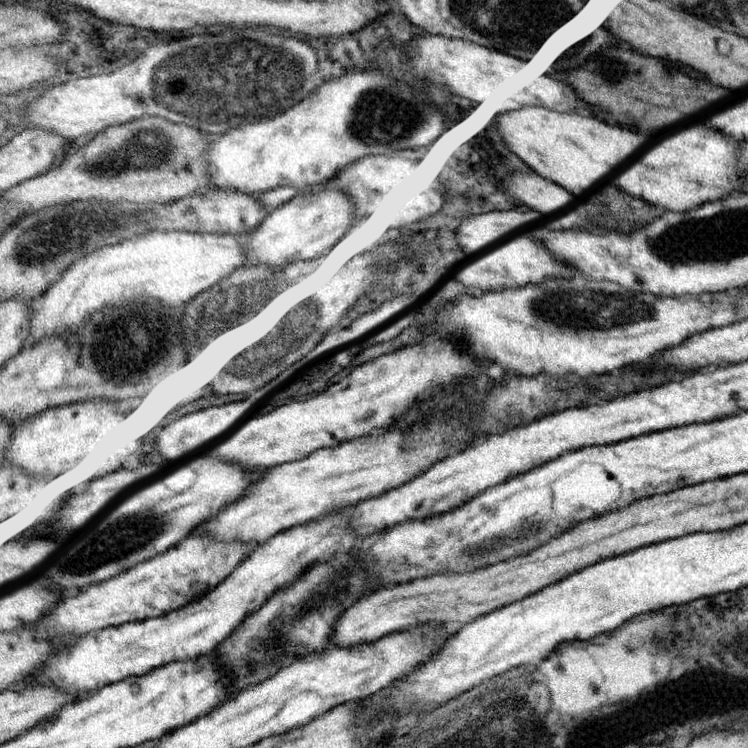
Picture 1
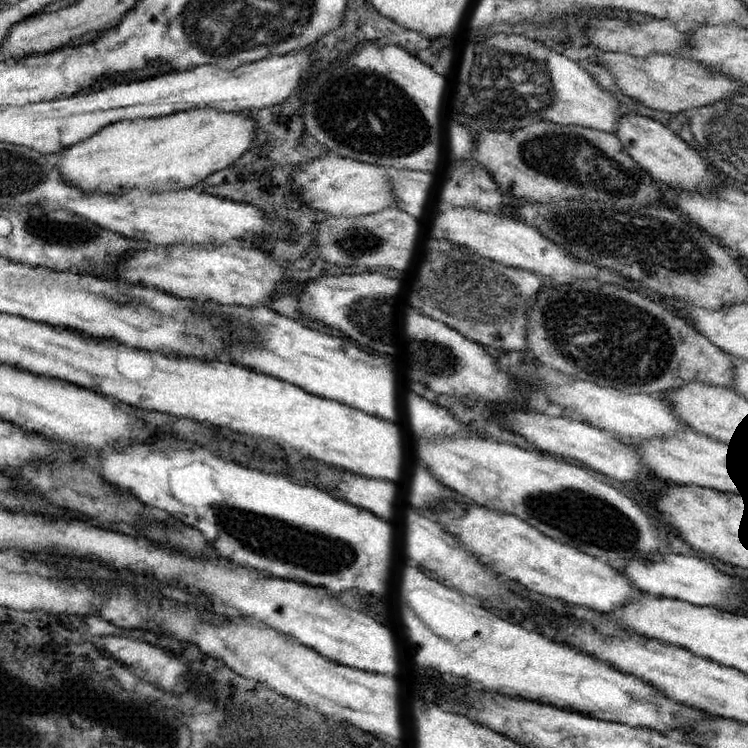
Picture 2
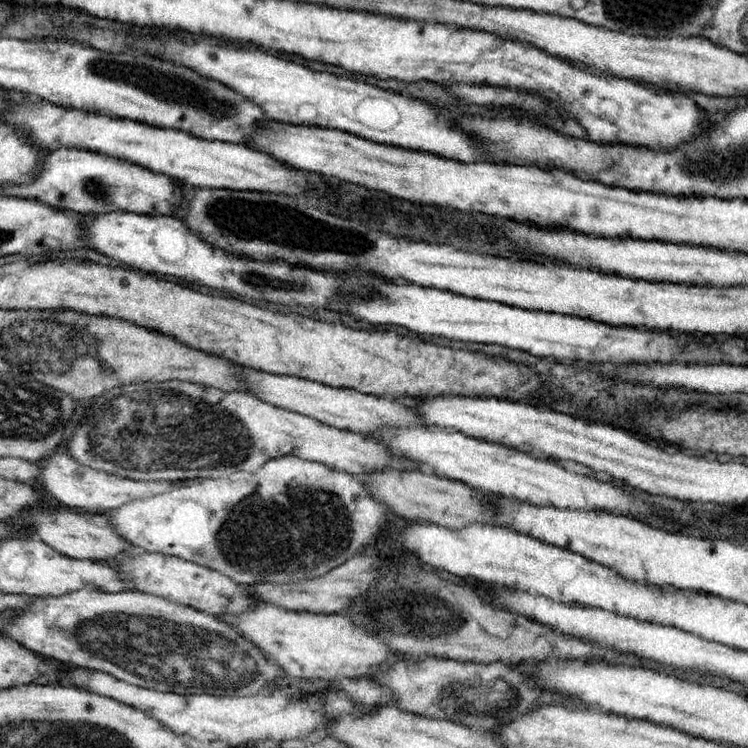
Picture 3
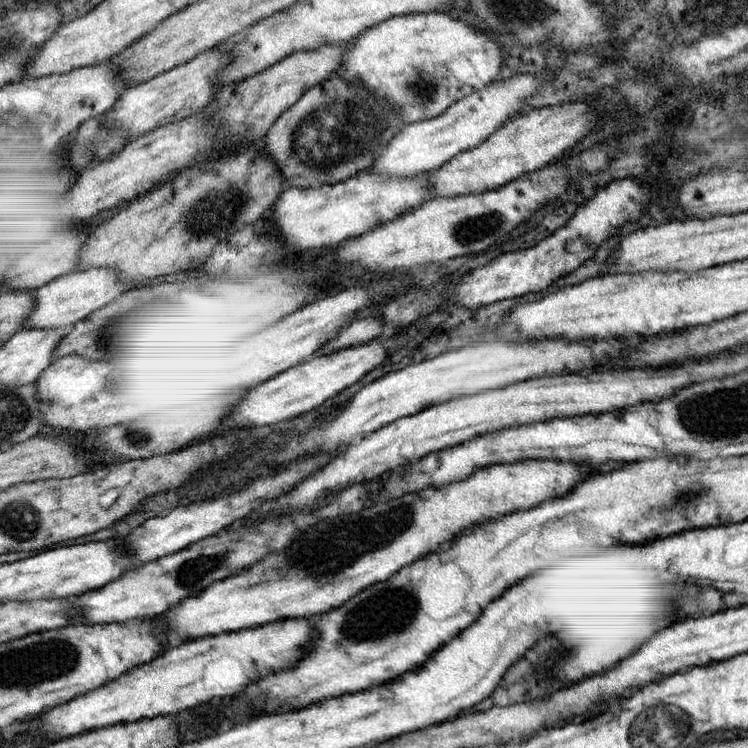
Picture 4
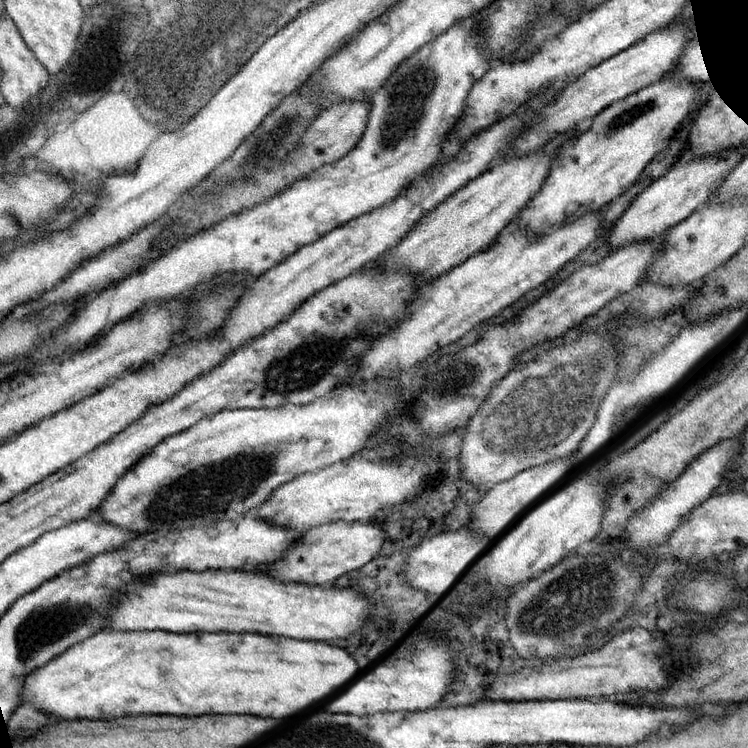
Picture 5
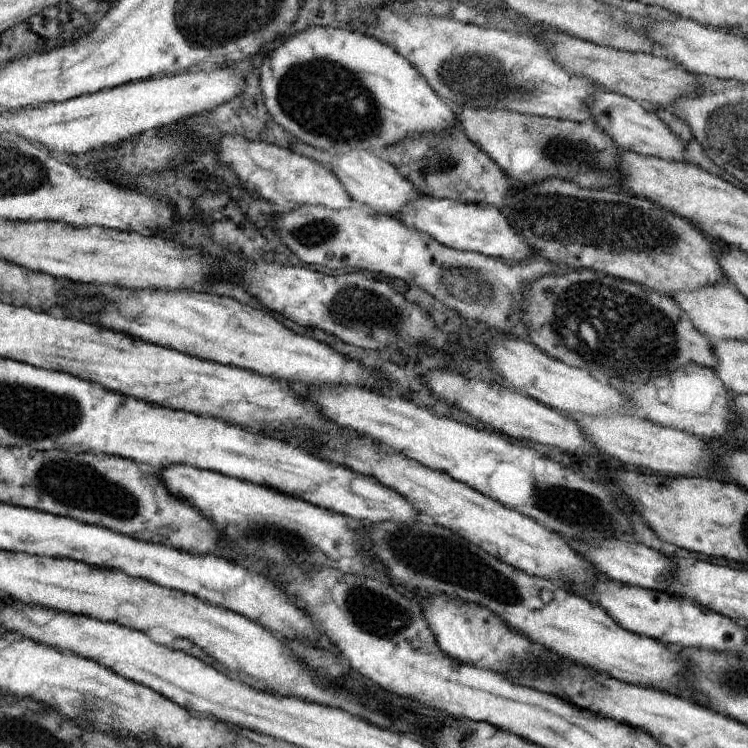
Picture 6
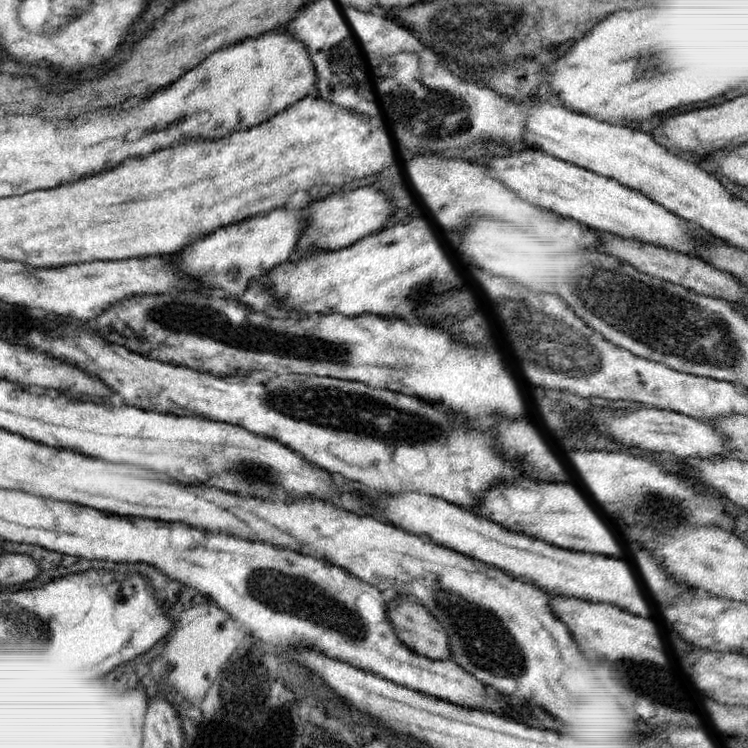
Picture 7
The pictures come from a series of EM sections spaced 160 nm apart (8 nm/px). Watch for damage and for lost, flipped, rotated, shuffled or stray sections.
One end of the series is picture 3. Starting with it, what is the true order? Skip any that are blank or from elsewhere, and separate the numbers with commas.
3, 4, 6, 2, 1, 5, 7

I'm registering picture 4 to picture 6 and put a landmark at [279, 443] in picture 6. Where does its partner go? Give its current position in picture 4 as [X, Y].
[454, 436]

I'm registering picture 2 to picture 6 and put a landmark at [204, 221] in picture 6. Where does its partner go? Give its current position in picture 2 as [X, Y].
[214, 222]

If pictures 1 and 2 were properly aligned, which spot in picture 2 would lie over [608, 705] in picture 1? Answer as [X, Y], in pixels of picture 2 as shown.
[162, 704]

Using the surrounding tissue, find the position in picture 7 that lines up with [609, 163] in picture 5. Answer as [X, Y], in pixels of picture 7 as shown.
[647, 526]

